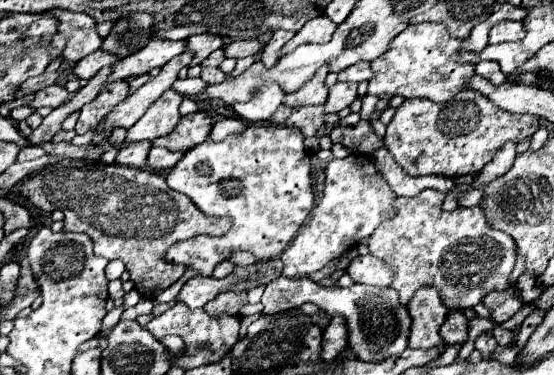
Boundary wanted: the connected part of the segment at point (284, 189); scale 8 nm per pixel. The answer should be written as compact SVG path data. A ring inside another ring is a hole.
M249 125L243 133L229 135L227 139L215 143L211 139L193 147L185 157L171 169L167 183L173 191L187 195L195 207L213 217L231 217L233 225L225 237L197 235L185 241L179 241L167 251L169 263L183 263L185 267L197 269L201 275L209 277L219 261L227 259L237 251L251 251L257 259L277 257L295 233L303 227L309 211L313 209L313 187L311 187L311 159L303 147L303 133L295 127L279 125Z

